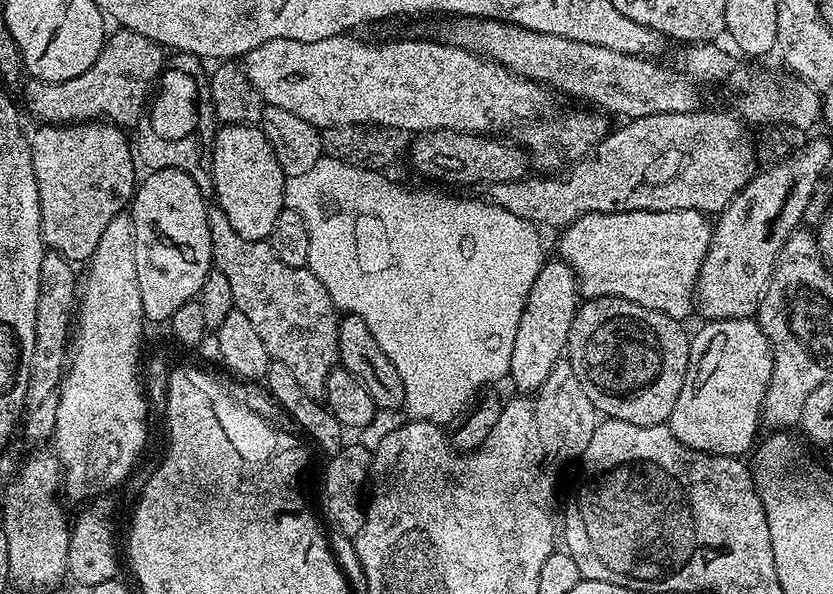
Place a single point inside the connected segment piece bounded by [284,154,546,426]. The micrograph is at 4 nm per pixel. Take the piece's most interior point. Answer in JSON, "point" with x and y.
{"point":[440,281]}

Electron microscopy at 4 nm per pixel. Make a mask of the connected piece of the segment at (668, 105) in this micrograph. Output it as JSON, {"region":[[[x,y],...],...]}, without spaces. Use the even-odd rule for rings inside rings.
{"region":[[[462,16],[449,24],[452,25],[448,28],[447,43],[465,48],[476,56],[483,56],[485,60],[492,60],[516,76],[533,80],[552,90],[557,88],[580,100],[589,100],[592,103],[589,105],[613,117],[624,116],[620,118],[633,120],[646,114],[697,111],[693,85],[677,69],[676,73],[672,68],[663,68],[662,65],[655,64],[655,59],[647,56],[618,54],[618,50],[606,50],[606,46],[574,42],[574,38],[542,34],[501,20],[479,20],[473,16]]]}

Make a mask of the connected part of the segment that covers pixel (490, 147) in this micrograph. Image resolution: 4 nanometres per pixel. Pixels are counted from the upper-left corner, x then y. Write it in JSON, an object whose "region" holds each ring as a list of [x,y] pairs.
{"region":[[[449,128],[434,130],[433,132],[419,133],[411,141],[410,159],[412,158],[412,168],[420,176],[425,176],[428,180],[437,180],[440,184],[480,184],[491,186],[510,182],[511,180],[523,180],[529,175],[530,161],[528,153],[523,147],[507,144],[504,138],[493,138],[488,134],[473,134],[470,132],[455,132]]]}

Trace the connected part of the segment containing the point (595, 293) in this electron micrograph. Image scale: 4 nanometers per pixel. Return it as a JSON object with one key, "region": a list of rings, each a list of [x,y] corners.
{"region":[[[678,210],[677,212],[591,212],[582,218],[578,218],[573,224],[569,224],[567,228],[559,233],[560,252],[558,252],[558,256],[565,264],[570,265],[572,271],[575,272],[578,292],[581,297],[590,300],[596,300],[599,296],[626,298],[638,306],[646,306],[646,310],[658,310],[670,318],[684,322],[687,321],[687,316],[694,312],[696,279],[700,276],[702,262],[706,258],[706,250],[712,241],[712,230],[713,225],[710,223],[709,217],[698,210]]]}

